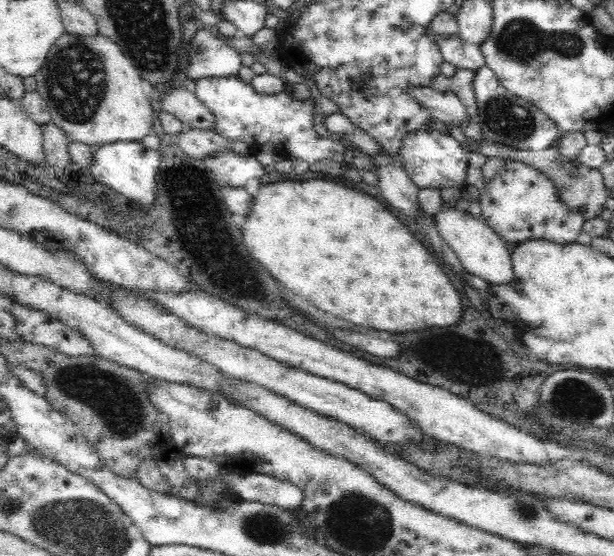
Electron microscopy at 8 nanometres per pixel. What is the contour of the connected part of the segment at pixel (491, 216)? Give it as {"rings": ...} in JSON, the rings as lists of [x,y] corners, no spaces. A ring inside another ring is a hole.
{"rings":[[[506,161],[500,173],[480,189],[482,219],[504,243],[524,243],[530,239],[542,239],[558,245],[576,243],[584,231],[582,213],[572,213],[560,199],[554,189],[554,183],[520,161]]]}

